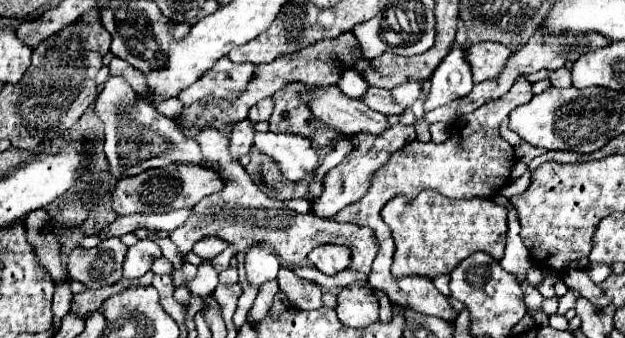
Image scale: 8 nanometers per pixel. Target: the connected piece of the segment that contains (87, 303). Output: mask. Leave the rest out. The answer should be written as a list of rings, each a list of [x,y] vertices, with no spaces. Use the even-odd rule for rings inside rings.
[[[149,271],[147,275],[141,277],[141,281],[127,281],[127,279],[121,279],[119,283],[111,285],[111,287],[101,287],[101,289],[93,289],[93,291],[85,291],[85,293],[79,293],[79,295],[73,295],[73,301],[71,301],[71,311],[75,315],[79,315],[81,319],[87,319],[93,311],[97,311],[105,299],[109,299],[111,295],[115,293],[121,293],[125,291],[127,287],[145,287],[149,285],[149,281],[153,279],[153,273]]]

